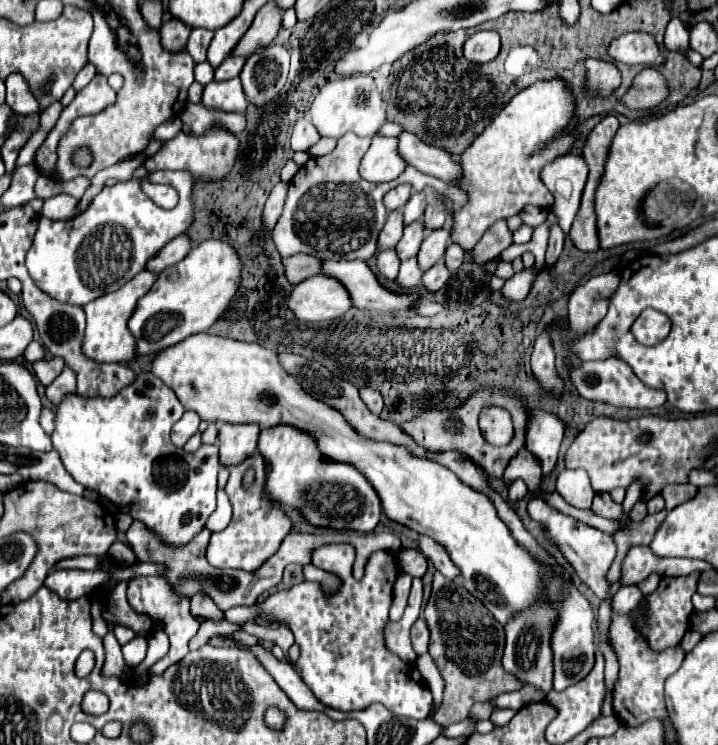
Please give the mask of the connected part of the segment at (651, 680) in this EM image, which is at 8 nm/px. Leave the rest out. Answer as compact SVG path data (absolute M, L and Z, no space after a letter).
M630 613L614 615L610 625L610 641L616 651L620 673L614 687L614 713L616 717L630 727L642 725L650 719L666 719L666 705L664 705L664 681L678 671L684 659L682 647L670 647L662 653L654 653L644 637L634 629L634 621L630 621Z

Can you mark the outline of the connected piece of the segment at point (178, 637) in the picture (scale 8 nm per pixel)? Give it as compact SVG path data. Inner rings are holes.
M136 577L136 579L132 579L132 581L128 583L126 597L128 597L128 603L132 605L132 609L134 609L136 613L148 615L154 625L160 623L160 625L162 625L162 631L168 633L168 637L170 637L170 643L172 643L170 653L168 653L164 659L156 661L156 663L148 669L150 675L162 675L164 669L168 669L170 665L178 663L178 661L188 653L188 641L196 635L196 631L198 631L198 627L200 627L198 619L194 619L194 617L190 615L190 601L184 599L184 597L178 597L178 595L170 589L170 585L166 583L166 579L162 581L162 577Z

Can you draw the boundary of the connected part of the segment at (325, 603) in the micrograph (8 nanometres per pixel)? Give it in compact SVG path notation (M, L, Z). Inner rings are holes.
M324 545L314 551L312 563L324 571L334 573L340 577L340 589L334 593L326 593L320 583L304 581L300 585L294 585L288 591L278 591L270 595L264 603L256 607L234 607L224 611L224 617L232 623L242 623L256 615L256 611L266 611L270 615L276 615L280 621L284 621L300 645L300 659L296 661L300 675L304 683L312 689L312 693L322 701L324 705L338 709L338 711L362 711L370 707L372 703L382 703L388 711L392 711L398 717L412 717L412 719L426 719L432 707L432 697L426 681L422 681L422 675L418 673L416 665L404 663L400 657L390 653L382 639L382 629L388 621L388 609L392 603L392 587L398 577L398 565L396 557L388 551L376 551L370 555L366 567L364 567L364 579L356 581L352 577L352 563L354 563L354 549L350 545Z

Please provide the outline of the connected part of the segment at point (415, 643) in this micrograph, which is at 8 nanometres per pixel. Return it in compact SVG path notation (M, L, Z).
M420 617L414 625L412 625L412 647L416 651L416 655L422 655L428 651L428 627L426 627L426 621Z

